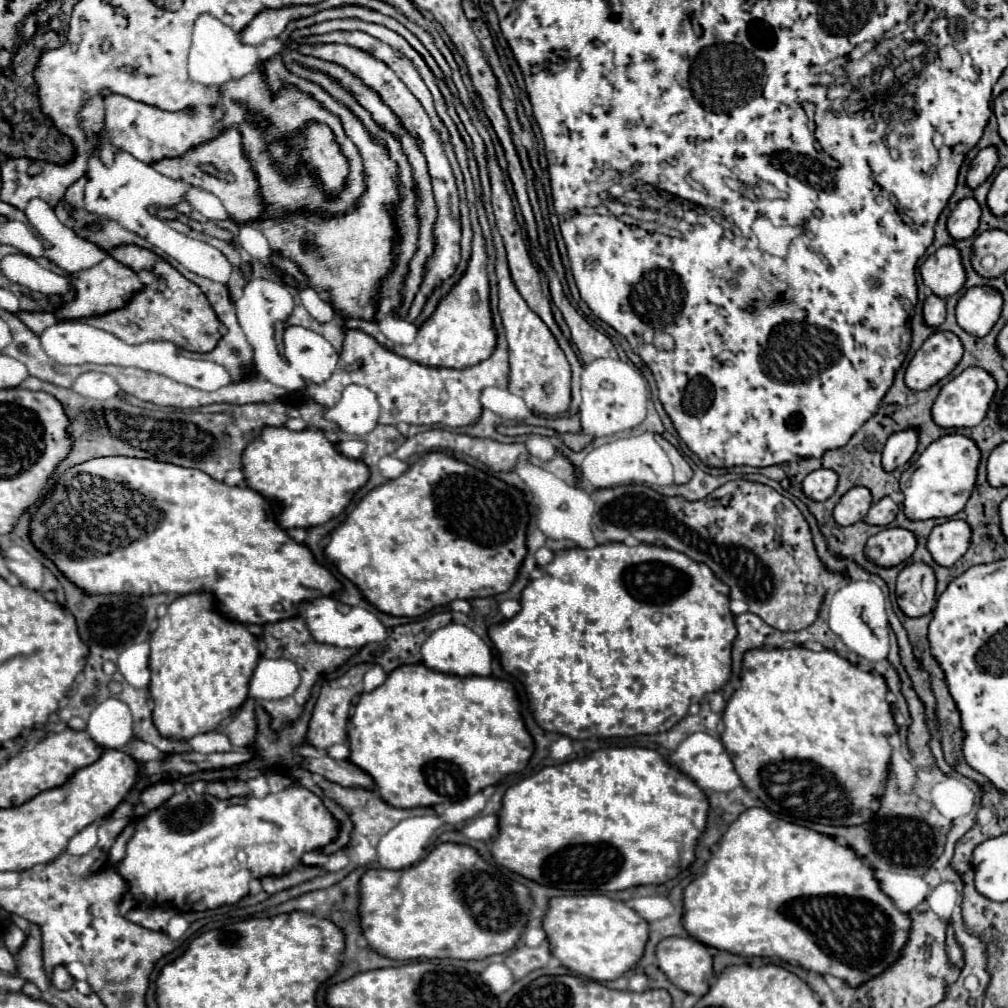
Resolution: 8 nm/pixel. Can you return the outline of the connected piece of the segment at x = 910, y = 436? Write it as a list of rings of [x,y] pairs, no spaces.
[[[907,429],[907,431],[899,431],[893,433],[883,449],[883,469],[887,471],[895,471],[899,467],[903,467],[911,455],[917,449],[917,431],[915,429]]]

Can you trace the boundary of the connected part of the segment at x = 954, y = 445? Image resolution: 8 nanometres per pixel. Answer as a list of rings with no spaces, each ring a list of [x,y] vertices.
[[[949,433],[939,437],[935,443],[931,443],[919,459],[903,471],[899,479],[901,493],[905,495],[903,499],[903,513],[911,521],[923,521],[923,519],[937,519],[937,517],[953,517],[957,515],[975,485],[977,479],[977,465],[979,465],[979,449],[977,445],[959,435],[959,433]]]

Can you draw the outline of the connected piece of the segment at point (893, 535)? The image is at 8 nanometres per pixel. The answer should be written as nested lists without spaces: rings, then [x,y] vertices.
[[[893,527],[893,529],[883,529],[877,535],[869,537],[865,545],[865,557],[879,567],[895,567],[907,561],[917,547],[917,539],[911,531]]]

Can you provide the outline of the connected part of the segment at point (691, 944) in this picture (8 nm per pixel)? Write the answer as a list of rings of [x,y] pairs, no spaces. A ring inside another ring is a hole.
[[[667,937],[655,949],[657,967],[681,991],[703,997],[713,979],[713,957],[691,937]]]

